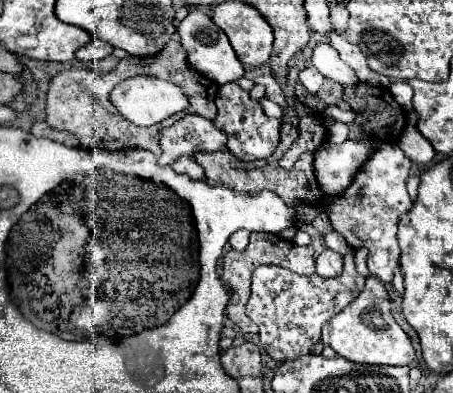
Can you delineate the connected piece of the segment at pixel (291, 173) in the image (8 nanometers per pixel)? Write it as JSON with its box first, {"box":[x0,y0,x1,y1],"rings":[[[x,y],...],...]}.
{"box":[195,123,325,223],"rings":[[[283,123],[283,129],[281,129],[281,139],[279,139],[279,147],[275,149],[273,155],[265,157],[265,159],[259,159],[259,161],[239,161],[235,159],[229,151],[217,151],[217,153],[197,153],[195,159],[197,163],[205,169],[205,177],[213,183],[219,183],[219,185],[227,185],[235,191],[247,191],[247,193],[255,193],[255,191],[261,191],[261,189],[269,189],[269,191],[275,191],[277,195],[281,195],[283,201],[287,203],[297,203],[297,201],[309,201],[305,203],[303,207],[299,207],[299,211],[303,213],[303,221],[305,223],[311,223],[317,215],[319,215],[319,207],[313,207],[313,203],[321,201],[325,195],[321,193],[319,189],[319,183],[313,175],[313,153],[303,153],[299,161],[293,165],[293,169],[281,169],[279,167],[279,157],[291,147],[291,143],[297,139],[297,127],[293,125],[287,125]]]}

